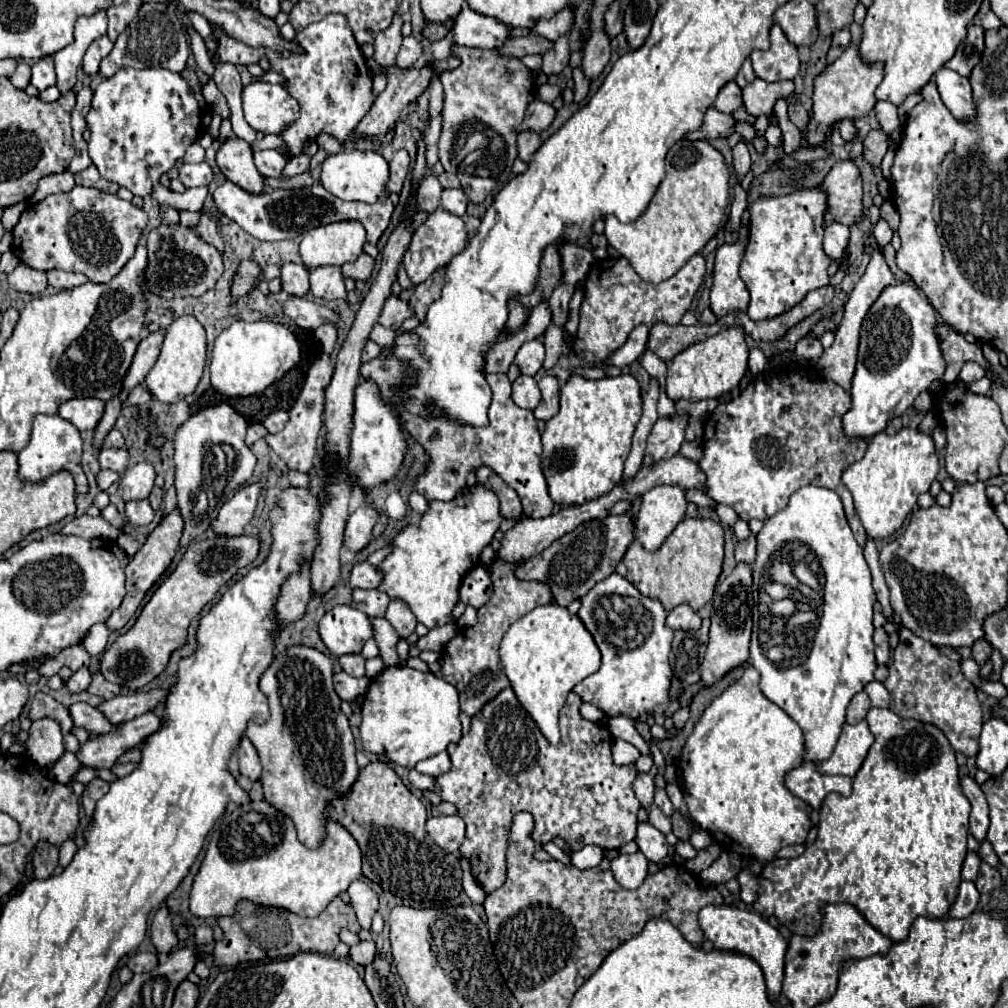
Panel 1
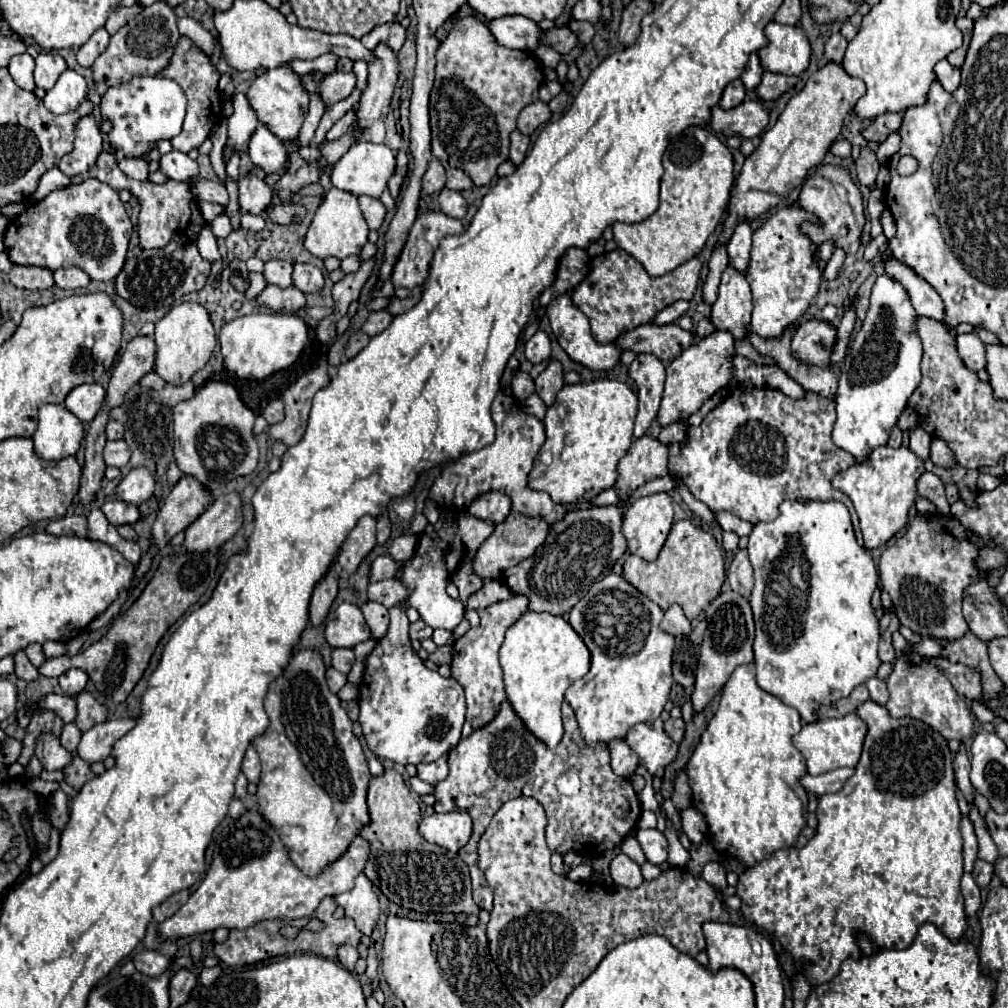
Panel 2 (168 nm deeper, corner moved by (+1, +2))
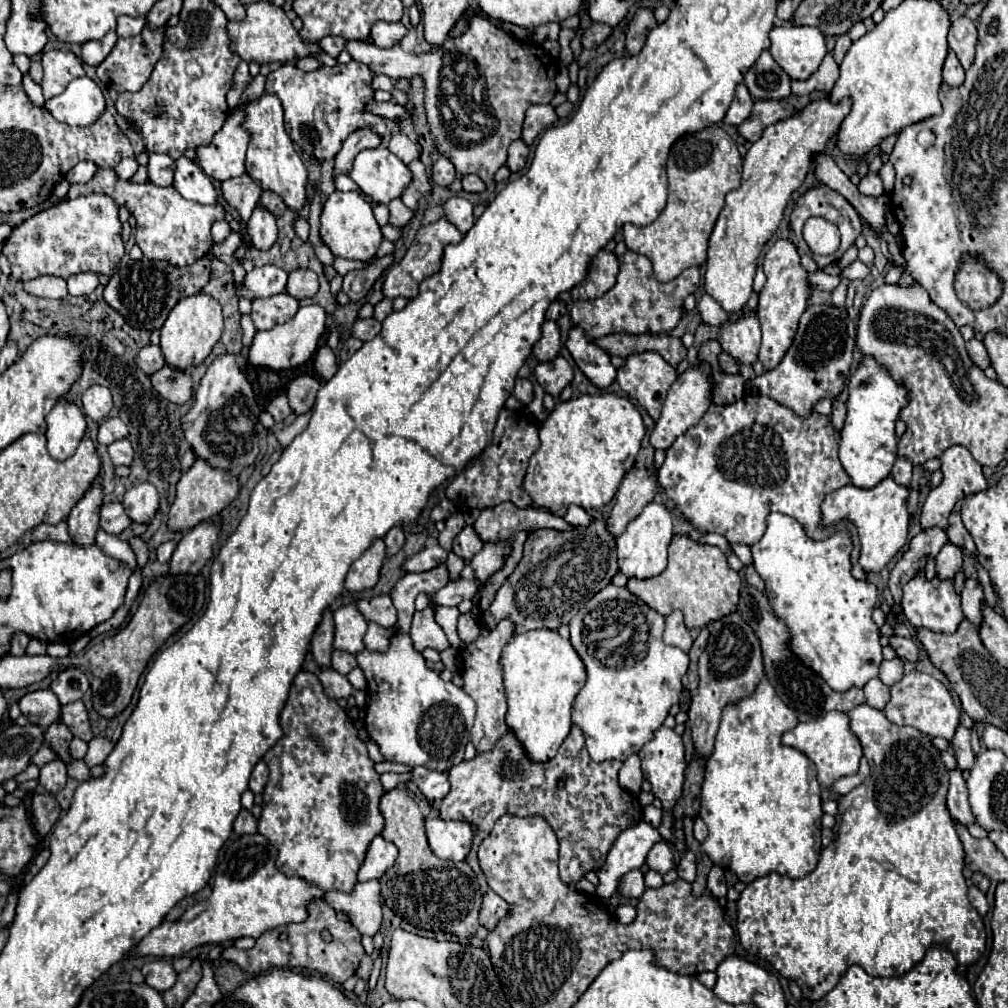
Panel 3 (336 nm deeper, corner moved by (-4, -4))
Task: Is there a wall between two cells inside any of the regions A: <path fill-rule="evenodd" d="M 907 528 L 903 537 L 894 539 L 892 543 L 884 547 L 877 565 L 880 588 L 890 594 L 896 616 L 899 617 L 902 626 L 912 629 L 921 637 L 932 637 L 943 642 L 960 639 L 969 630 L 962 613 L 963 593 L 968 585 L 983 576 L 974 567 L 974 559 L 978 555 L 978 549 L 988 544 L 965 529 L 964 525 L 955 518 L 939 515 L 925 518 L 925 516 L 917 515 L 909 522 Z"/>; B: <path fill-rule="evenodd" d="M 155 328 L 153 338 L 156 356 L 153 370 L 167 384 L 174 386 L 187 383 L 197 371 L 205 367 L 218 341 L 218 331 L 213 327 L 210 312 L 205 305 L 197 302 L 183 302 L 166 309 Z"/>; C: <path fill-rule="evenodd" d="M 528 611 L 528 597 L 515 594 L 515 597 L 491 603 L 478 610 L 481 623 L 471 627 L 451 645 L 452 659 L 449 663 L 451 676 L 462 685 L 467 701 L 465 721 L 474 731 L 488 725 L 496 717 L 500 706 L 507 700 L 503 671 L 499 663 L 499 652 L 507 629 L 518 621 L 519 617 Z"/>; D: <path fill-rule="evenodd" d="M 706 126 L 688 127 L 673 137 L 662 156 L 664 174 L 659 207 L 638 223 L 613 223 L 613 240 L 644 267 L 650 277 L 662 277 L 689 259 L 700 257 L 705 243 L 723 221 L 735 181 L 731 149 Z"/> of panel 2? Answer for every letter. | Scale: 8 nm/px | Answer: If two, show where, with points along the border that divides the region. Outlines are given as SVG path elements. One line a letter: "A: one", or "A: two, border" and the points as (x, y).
A: one
B: one
C: one
D: one

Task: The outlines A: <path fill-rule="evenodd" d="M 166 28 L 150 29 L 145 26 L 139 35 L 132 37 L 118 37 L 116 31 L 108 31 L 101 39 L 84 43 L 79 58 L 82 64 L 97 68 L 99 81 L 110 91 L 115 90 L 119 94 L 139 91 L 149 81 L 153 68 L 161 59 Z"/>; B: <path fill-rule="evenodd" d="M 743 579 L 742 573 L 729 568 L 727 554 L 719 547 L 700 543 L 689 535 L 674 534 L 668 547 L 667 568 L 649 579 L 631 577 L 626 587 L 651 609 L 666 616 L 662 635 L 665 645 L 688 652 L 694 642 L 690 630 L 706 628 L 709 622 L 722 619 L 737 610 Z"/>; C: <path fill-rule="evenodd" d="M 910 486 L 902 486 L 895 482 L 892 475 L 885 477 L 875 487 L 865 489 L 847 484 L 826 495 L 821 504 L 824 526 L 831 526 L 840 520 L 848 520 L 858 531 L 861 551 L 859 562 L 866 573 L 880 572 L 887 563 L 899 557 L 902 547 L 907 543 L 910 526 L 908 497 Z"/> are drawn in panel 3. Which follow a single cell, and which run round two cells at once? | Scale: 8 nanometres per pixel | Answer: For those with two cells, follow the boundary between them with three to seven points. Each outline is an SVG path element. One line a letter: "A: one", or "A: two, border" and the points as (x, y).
A: two, border (118, 37), (111, 50), (97, 67)
B: two, border (666, 616), (677, 609), (682, 614), (684, 625), (689, 630)
C: one

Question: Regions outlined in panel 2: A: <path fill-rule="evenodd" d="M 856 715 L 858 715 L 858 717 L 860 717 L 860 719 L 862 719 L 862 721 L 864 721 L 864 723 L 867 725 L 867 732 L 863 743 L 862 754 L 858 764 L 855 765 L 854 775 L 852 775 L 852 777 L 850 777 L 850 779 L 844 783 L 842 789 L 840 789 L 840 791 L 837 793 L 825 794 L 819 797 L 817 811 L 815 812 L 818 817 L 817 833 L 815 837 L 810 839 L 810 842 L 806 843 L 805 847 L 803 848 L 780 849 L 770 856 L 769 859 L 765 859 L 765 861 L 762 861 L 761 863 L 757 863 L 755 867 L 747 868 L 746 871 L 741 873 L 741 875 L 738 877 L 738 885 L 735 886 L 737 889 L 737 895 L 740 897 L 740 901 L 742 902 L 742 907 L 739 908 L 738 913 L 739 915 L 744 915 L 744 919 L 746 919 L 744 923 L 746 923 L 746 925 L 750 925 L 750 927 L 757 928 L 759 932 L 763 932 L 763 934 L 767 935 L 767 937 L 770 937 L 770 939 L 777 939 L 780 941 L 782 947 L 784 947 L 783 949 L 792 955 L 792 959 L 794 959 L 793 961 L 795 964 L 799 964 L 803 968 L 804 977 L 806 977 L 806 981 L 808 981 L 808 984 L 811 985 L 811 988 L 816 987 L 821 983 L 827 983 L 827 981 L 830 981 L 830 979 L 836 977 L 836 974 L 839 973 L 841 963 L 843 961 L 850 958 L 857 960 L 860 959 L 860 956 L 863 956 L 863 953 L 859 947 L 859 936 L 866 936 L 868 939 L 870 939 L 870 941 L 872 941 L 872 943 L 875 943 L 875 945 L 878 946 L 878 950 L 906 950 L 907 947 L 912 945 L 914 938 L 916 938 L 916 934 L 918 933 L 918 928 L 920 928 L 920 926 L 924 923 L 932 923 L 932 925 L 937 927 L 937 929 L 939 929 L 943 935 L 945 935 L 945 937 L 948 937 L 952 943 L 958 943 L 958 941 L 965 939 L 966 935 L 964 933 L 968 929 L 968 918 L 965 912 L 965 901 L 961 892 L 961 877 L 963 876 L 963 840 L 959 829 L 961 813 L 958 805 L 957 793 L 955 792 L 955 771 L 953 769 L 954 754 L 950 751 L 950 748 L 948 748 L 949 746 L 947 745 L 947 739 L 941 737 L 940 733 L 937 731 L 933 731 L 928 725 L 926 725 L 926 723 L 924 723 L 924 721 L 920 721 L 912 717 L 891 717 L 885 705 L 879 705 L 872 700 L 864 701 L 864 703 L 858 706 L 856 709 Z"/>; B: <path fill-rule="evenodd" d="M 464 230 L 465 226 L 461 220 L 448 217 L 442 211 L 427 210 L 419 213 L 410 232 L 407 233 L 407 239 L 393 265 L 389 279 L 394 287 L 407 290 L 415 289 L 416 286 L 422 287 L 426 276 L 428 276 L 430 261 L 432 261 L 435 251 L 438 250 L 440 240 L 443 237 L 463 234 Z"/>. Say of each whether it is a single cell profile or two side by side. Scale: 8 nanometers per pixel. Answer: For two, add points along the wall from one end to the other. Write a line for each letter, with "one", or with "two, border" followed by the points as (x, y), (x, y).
A: one
B: one

